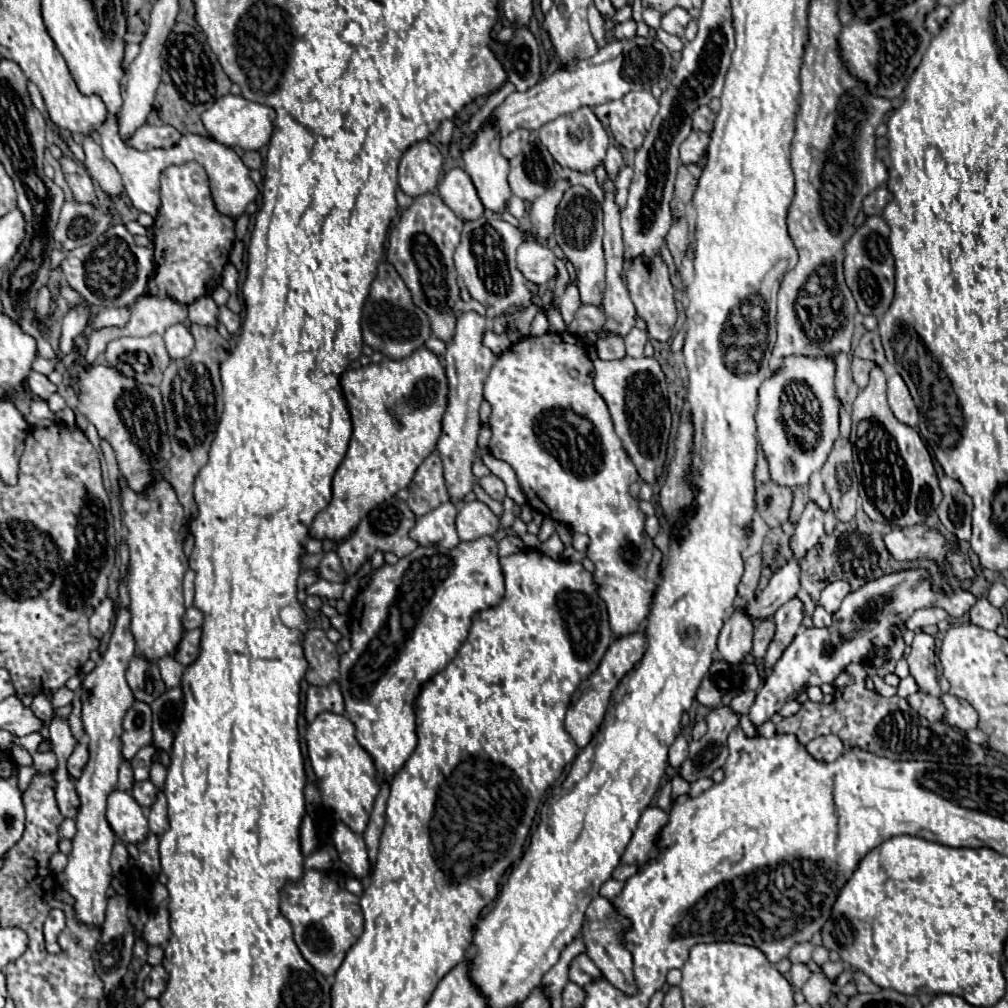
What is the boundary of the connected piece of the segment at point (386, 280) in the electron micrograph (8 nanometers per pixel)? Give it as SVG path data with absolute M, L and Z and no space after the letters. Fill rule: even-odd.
M381 262L379 274L371 284L369 298L363 308L363 340L373 350L385 354L387 358L407 358L411 352L421 348L431 336L431 324L427 314L413 304L413 296L405 286L403 278L397 274L393 264Z

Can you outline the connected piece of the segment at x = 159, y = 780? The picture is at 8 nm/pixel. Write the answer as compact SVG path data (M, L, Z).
M153 762L153 766L151 766L151 782L161 790L163 788L163 780L165 780L165 776L167 776L167 770L163 768L163 764L161 762Z

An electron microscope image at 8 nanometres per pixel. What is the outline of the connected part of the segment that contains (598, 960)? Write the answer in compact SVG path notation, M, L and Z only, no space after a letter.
M595 898L589 906L589 912L585 912L585 922L581 928L581 938L585 942L585 954L595 962L595 966L603 972L603 976L619 990L631 994L635 992L633 982L633 966L631 966L631 954L627 948L623 948L623 928L627 926L627 920L621 916L615 916L609 900Z

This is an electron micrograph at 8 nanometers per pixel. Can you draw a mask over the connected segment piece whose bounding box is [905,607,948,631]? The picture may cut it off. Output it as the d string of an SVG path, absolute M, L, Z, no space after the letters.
M930 608L917 610L911 618L905 623L907 630L915 631L917 628L923 628L930 624L937 624L946 619L947 612L941 608Z

